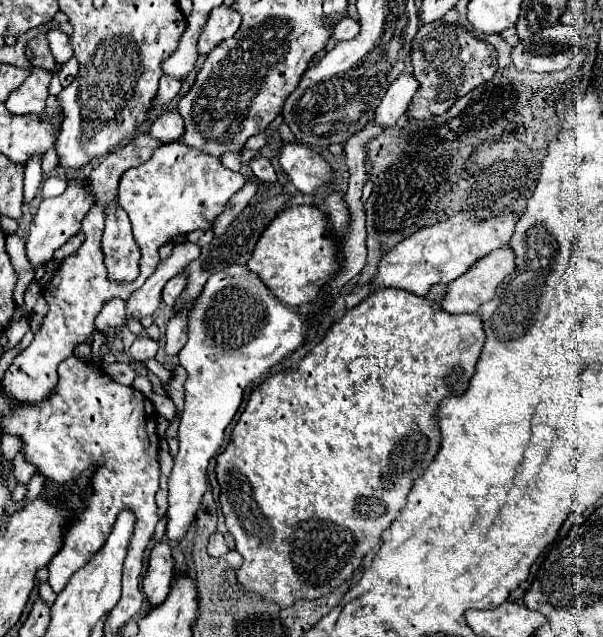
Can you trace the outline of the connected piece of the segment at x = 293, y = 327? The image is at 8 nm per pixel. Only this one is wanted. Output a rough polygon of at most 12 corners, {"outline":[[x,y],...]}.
{"outline":[[246,266],[206,282],[188,372],[166,538],[180,542],[244,388],[306,338]]}

